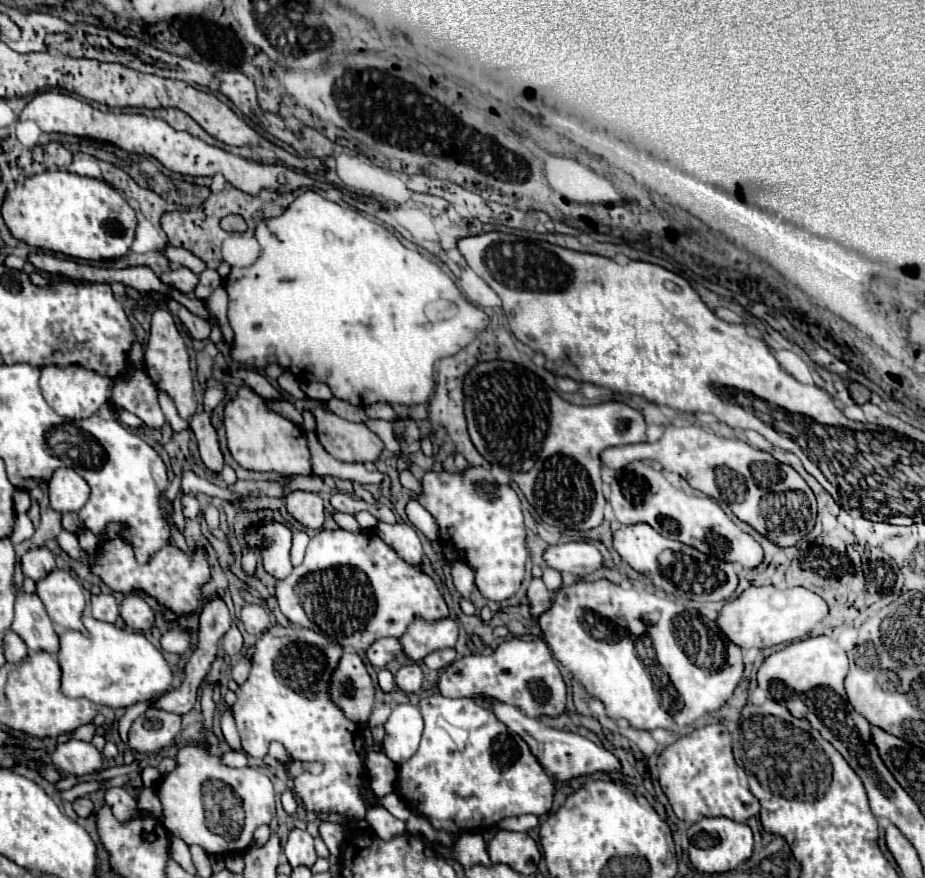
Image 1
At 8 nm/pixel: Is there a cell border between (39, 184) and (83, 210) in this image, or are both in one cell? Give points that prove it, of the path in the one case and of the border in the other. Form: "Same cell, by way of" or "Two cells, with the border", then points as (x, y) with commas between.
Same cell, by way of (52, 185)

